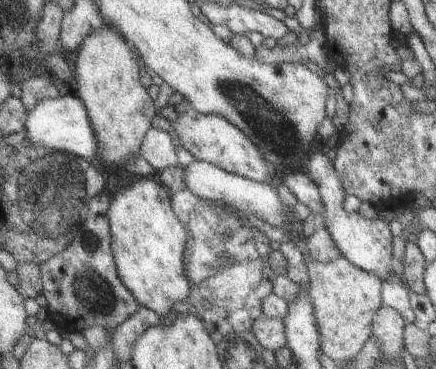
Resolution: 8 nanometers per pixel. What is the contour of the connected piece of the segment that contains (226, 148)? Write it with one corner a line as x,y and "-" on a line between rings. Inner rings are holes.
173,92
171,99
161,108
159,114
171,123
176,141
187,152
190,152
196,160
205,161
217,168
221,168
224,172
246,177
261,183
272,183
275,181
273,173
267,166
267,162
263,160
263,154
259,152
259,148
255,148
255,144
251,144
251,140
239,128
236,128
235,124
227,122
223,116
199,114
177,92
-
180,103
183,103
185,106
185,114
183,115
176,112
176,107

